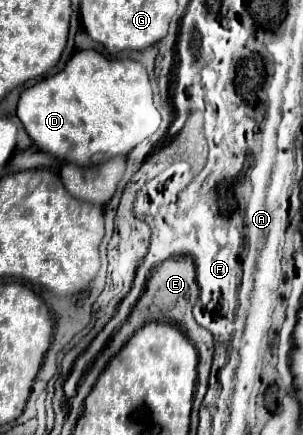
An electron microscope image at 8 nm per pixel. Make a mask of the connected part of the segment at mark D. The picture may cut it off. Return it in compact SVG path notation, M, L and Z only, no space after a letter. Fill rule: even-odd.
M78 50L54 76L40 80L22 92L16 110L26 134L40 152L52 154L76 166L94 166L112 156L126 156L136 144L152 136L160 126L160 114L152 100L146 68L130 58L108 58L98 50Z

